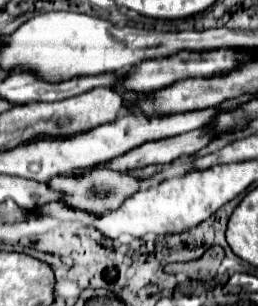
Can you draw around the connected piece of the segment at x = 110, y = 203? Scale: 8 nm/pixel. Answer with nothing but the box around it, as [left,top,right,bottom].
[48,167,144,217]

